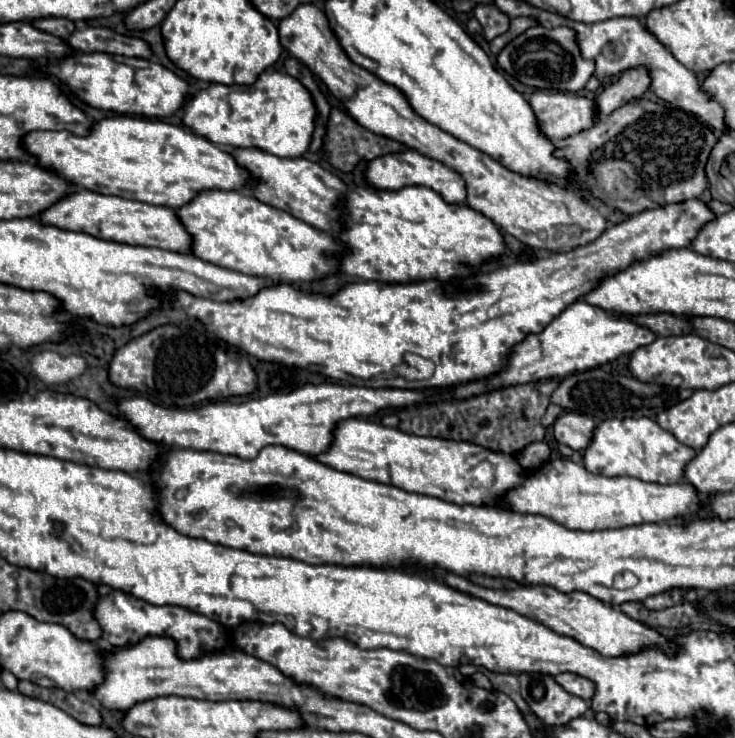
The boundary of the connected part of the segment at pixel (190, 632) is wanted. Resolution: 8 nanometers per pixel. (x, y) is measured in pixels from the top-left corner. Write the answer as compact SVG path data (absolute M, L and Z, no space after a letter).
M111 591L111 595L105 595L97 601L97 619L101 619L101 627L105 627L103 639L107 639L109 645L133 643L133 639L143 639L145 635L169 635L181 643L181 655L193 655L197 647L225 647L229 641L221 625L205 615L197 615L189 609L173 605L157 607L123 591Z

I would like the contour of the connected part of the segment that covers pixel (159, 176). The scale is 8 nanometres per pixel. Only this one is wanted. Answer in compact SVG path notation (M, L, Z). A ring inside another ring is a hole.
M111 117L95 123L87 137L75 137L69 131L33 131L23 139L23 147L41 167L55 169L75 187L171 209L187 205L201 191L239 191L251 181L251 173L231 153L193 131L163 121Z

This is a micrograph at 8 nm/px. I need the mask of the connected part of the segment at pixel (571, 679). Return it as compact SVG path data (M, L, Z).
M561 673L561 675L555 677L555 681L557 681L567 693L577 695L577 697L581 697L581 699L585 699L585 701L589 701L589 699L593 697L593 693L595 693L593 681L581 677L581 675L575 675L575 673Z

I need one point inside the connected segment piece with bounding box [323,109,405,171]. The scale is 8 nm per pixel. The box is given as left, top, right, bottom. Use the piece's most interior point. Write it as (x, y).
(346, 144)

